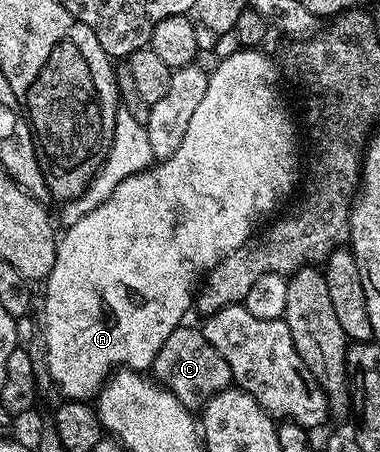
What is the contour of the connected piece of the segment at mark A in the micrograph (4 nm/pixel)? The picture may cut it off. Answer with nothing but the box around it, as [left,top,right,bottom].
[43,49,299,401]

